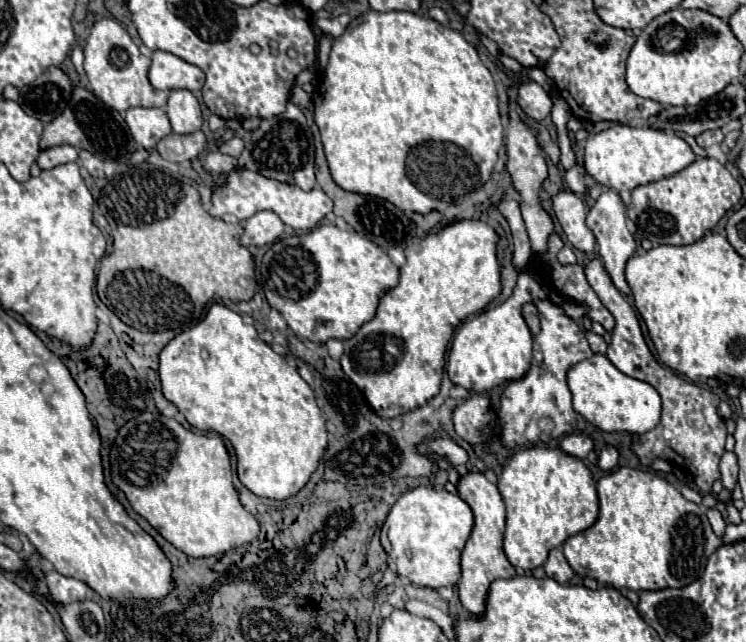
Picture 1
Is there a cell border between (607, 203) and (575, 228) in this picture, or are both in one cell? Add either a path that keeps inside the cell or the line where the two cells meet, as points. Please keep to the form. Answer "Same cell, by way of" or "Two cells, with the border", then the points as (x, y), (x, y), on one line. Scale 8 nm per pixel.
Two cells, with the border (588, 208), (586, 224), (587, 227), (589, 227), (589, 229), (593, 231), (593, 235), (595, 235), (597, 252)

